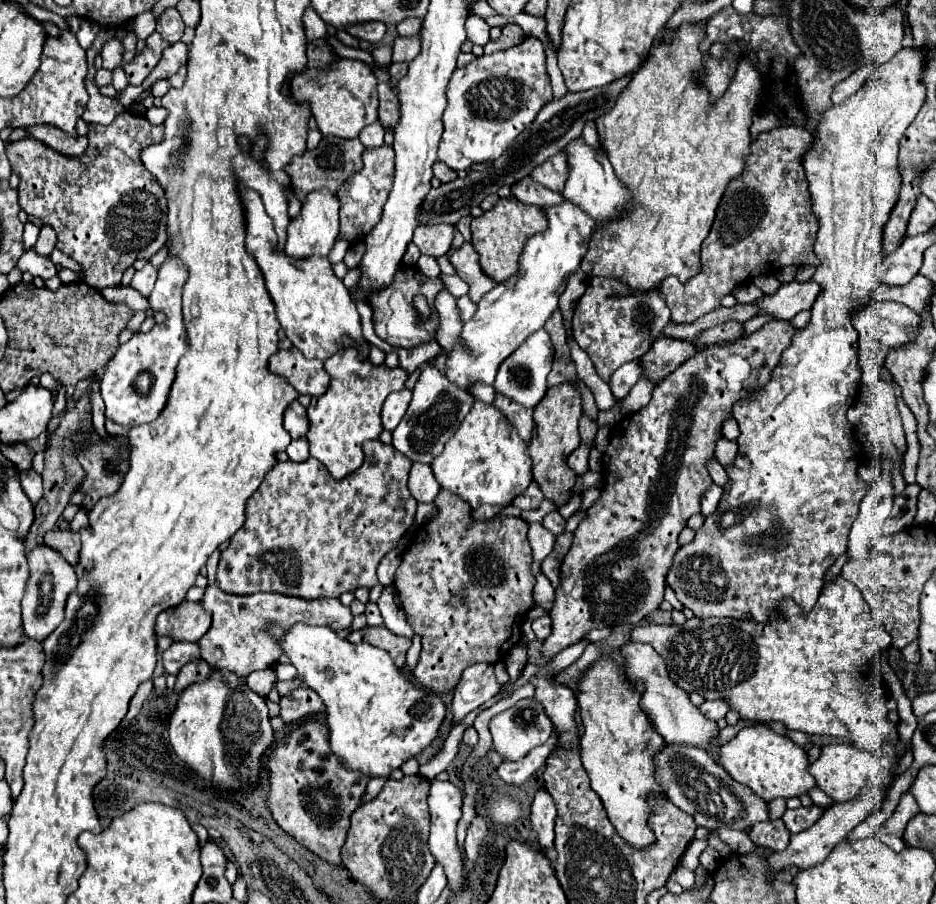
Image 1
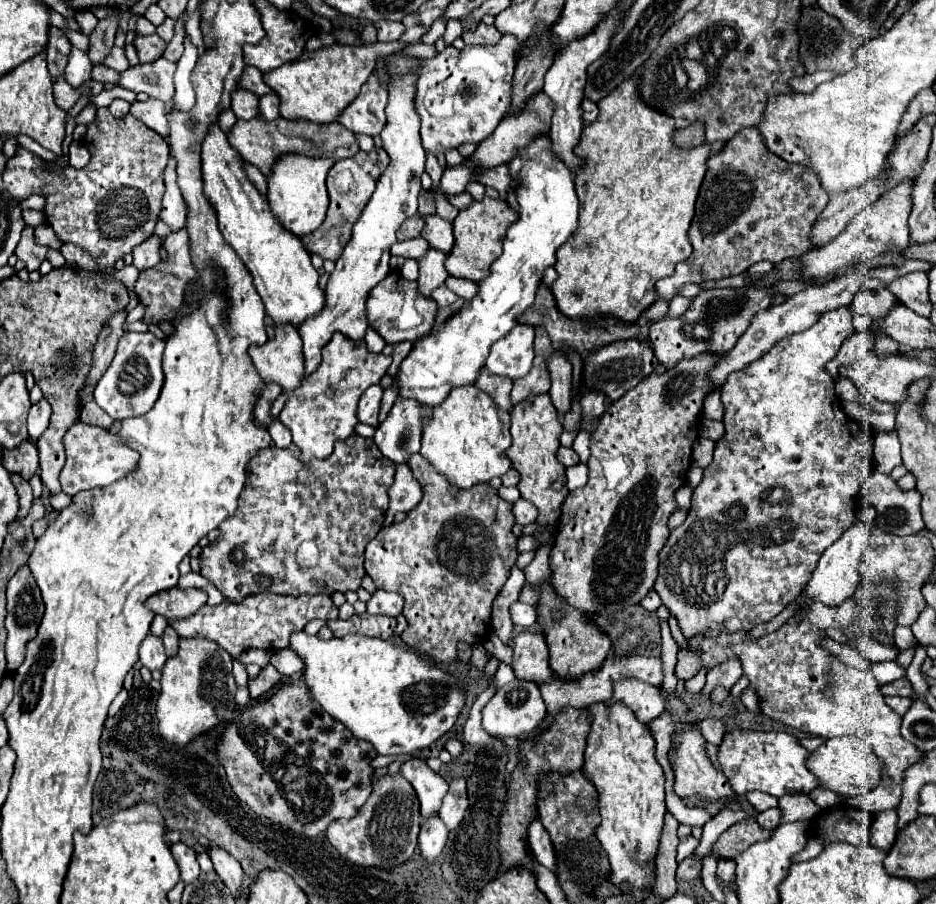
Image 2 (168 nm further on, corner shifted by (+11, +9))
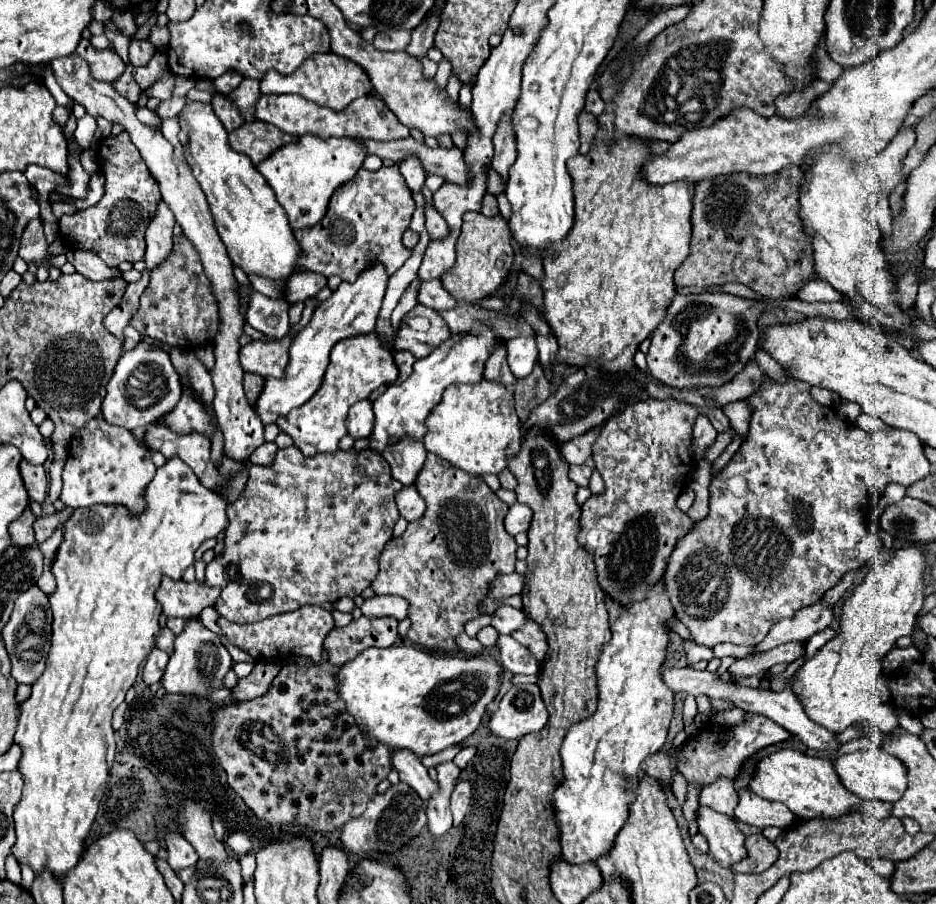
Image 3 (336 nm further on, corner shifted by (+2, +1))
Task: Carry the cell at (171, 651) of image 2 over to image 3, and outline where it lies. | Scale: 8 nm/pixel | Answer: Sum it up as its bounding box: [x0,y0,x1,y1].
[155,627,175,655]

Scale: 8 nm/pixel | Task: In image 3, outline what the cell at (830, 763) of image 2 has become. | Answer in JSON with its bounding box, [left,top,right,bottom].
[833,747,907,803]

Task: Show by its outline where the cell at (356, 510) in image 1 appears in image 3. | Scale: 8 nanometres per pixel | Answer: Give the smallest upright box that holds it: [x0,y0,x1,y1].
[205,445,403,623]

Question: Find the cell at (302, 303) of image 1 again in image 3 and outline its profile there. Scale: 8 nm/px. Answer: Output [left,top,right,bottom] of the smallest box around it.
[177,101,299,281]

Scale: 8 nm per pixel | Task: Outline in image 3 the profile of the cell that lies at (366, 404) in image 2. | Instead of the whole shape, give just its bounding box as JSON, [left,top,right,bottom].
[347,399,371,439]

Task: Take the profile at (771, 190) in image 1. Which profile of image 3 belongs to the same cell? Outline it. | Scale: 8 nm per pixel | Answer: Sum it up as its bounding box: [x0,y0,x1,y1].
[675,167,813,299]

